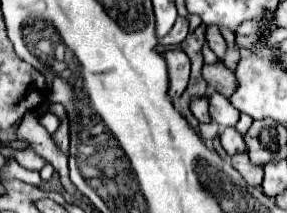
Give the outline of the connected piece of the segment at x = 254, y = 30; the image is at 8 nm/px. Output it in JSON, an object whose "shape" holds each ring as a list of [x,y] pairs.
{"shape":[[[245,21],[235,29],[235,45],[241,49],[249,49],[249,45],[253,45],[253,41],[257,41],[263,31],[265,29],[261,29],[259,21]]]}

